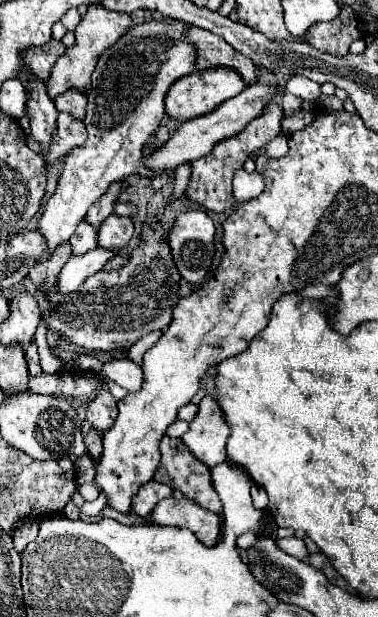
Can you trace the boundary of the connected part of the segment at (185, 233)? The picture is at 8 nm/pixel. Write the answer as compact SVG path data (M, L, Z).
M201 209L181 213L175 219L171 231L167 233L167 243L171 247L173 261L175 261L177 269L179 269L179 275L183 279L187 279L189 283L201 283L207 277L207 273L211 271L211 261L213 261L213 253L215 253L213 235L215 235L213 219Z

